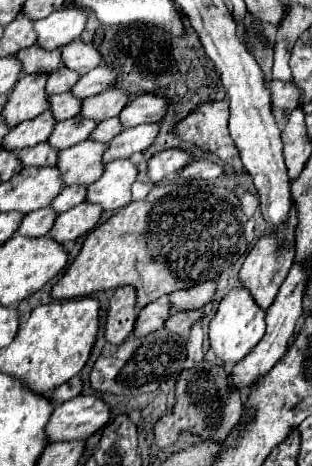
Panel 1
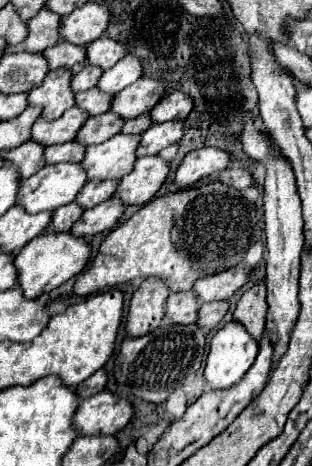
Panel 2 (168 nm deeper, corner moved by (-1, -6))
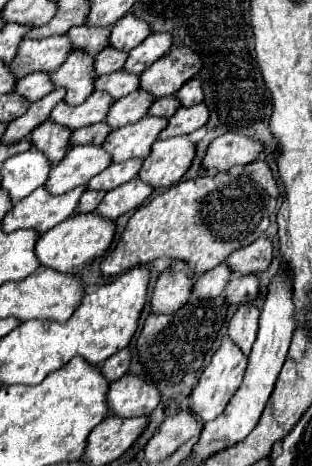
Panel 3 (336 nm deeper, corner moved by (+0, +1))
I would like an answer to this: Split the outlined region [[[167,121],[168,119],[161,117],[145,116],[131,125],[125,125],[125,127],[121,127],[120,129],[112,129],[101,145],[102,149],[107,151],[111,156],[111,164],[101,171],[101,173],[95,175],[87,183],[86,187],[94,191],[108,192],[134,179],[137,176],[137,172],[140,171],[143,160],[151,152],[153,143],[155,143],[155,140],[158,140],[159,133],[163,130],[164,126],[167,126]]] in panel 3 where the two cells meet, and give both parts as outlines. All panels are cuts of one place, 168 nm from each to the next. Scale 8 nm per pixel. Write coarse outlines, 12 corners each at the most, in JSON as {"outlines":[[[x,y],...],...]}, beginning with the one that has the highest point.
{"outlines":[[[142,117],[112,129],[111,164],[144,160],[167,121]],[[143,160],[110,164],[87,183],[94,191],[112,191],[131,181]]]}

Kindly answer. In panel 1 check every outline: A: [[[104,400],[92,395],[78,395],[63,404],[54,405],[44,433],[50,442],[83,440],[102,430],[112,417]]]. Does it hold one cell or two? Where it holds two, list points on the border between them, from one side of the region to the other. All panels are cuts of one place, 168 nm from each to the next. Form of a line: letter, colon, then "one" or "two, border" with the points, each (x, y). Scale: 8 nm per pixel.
A: one

